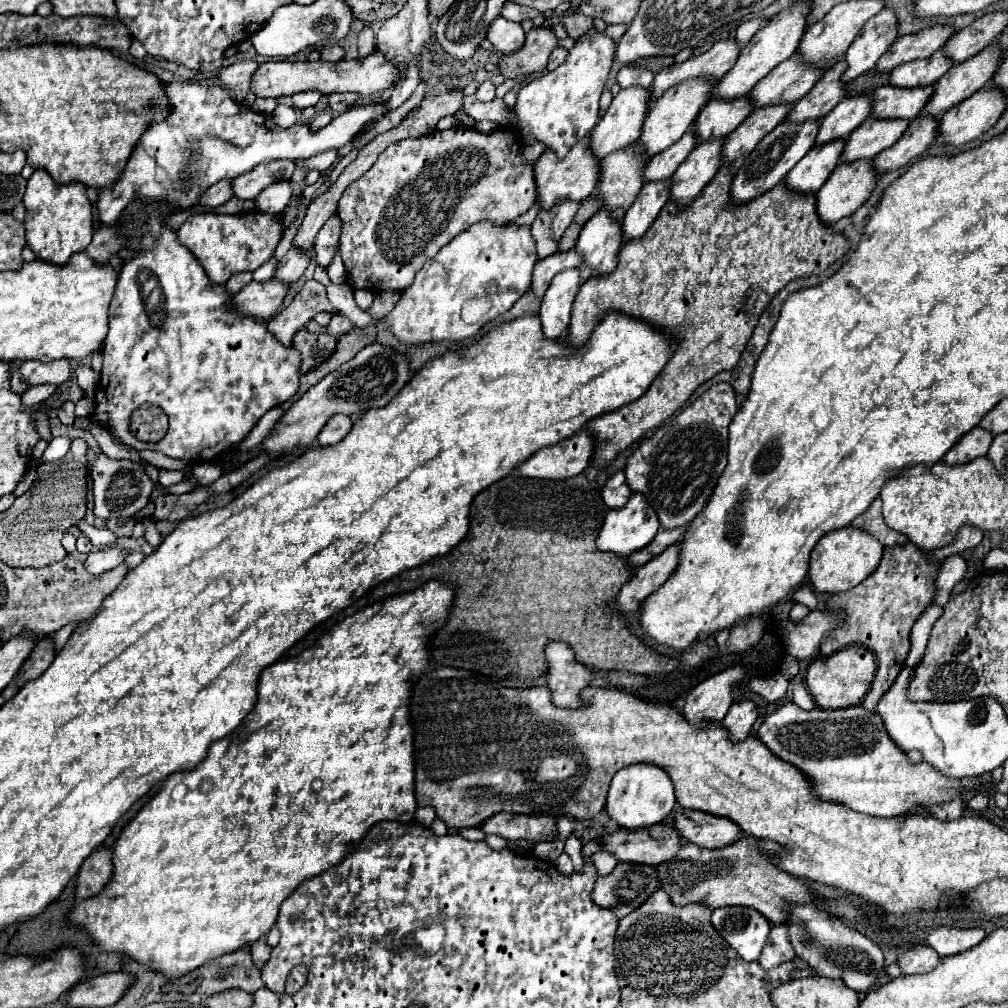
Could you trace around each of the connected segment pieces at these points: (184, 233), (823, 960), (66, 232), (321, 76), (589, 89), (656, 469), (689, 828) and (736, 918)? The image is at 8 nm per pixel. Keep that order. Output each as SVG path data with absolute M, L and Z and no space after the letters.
M251 211L245 215L221 215L221 213L193 213L177 231L179 243L185 245L203 265L209 281L215 285L225 285L227 279L241 271L255 271L265 261L271 259L279 239L283 233L283 225L277 217Z
M797 905L791 911L791 921L787 921L791 945L799 959L805 959L809 967L817 971L821 977L833 977L843 979L849 987L853 987L857 993L869 993L875 989L879 971L883 965L883 951L881 947L865 937L863 933L847 927L839 917L833 917L813 905Z
M35 169L27 183L23 203L27 209L23 221L27 245L35 251L39 259L55 265L63 265L69 261L73 253L85 251L93 235L93 215L91 215L91 203L87 199L87 191L83 183L57 185L45 169Z
M375 51L369 57L355 59L355 61L337 61L337 63L325 63L325 61L267 61L259 63L257 71L251 77L251 93L257 97L291 97L299 91L321 91L321 93L333 93L333 91L355 91L359 95L371 95L387 89L397 79L397 71L393 69L387 59Z
M593 33L577 41L565 63L561 63L555 71L523 85L515 103L515 127L521 137L533 137L543 143L545 149L553 151L557 159L563 159L575 143L593 131L599 121L599 97L605 87L613 55L615 41L603 33Z
M729 383L713 385L669 423L645 437L627 459L625 477L631 491L641 493L665 529L687 525L707 503L727 465L727 425L737 413Z
M677 811L673 825L689 843L709 849L725 847L725 843L733 843L733 839L743 835L743 831L731 819L703 811Z
M719 907L711 915L719 935L745 959L757 961L769 941L771 923L749 907Z

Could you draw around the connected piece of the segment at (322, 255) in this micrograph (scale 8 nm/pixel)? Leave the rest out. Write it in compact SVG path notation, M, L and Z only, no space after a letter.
M333 215L317 233L315 237L315 261L323 267L327 267L333 259L333 253L339 245L339 235L341 235L341 219Z

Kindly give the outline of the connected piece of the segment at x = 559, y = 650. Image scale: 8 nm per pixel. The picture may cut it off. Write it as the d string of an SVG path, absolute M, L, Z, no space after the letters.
M561 641L545 645L547 687L557 707L577 707L579 691L591 683L591 669L575 659L575 653Z

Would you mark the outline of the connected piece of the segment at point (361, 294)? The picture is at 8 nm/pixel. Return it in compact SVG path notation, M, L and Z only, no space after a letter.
M357 289L355 291L355 303L361 311L369 311L369 307L373 305L373 291L369 289Z

